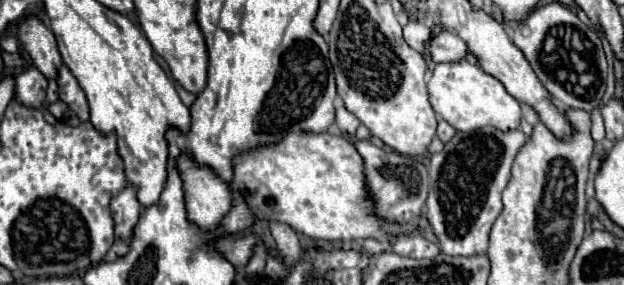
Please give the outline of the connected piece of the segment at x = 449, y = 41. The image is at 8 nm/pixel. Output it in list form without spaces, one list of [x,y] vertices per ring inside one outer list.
[[[442,31],[430,37],[428,41],[428,53],[434,63],[446,63],[446,61],[460,61],[468,53],[468,45],[456,37],[450,31]]]

